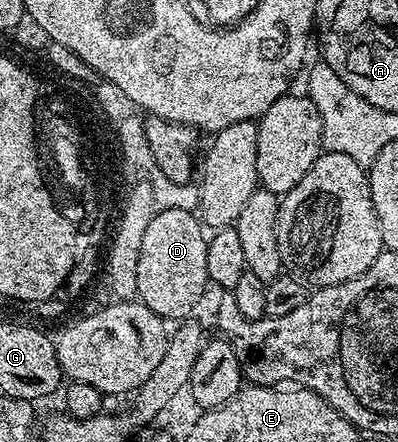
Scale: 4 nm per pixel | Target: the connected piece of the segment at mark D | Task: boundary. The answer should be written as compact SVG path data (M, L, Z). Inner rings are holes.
M180 208L160 210L145 231L137 266L137 299L164 321L190 316L197 297L208 281L205 253L208 236L202 222L192 212Z

